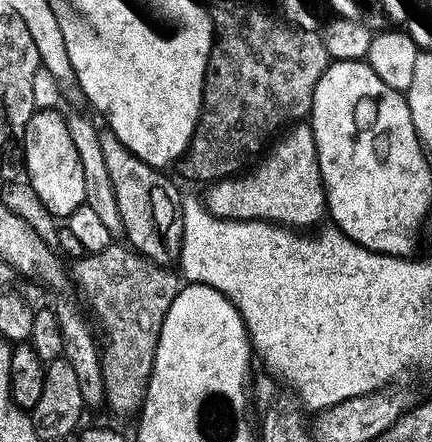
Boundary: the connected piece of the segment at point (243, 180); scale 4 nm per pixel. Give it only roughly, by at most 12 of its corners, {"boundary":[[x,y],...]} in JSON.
{"boundary":[[293,123],[203,197],[219,220],[325,219],[318,150]]}

